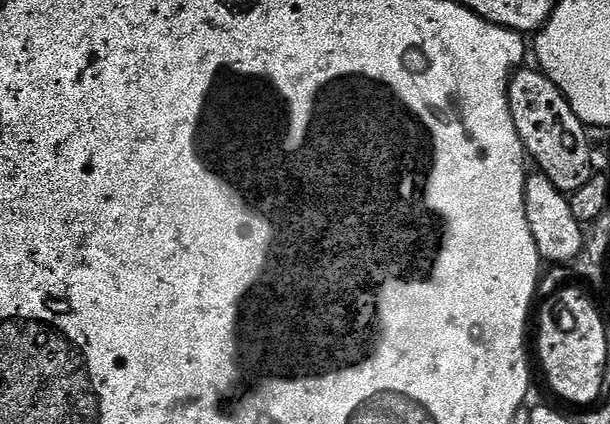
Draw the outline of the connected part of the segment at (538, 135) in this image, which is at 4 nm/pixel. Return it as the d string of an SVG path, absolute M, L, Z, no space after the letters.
M517 68L513 72L512 80L508 83L508 102L510 103L510 115L514 119L514 127L518 131L520 141L524 145L525 154L530 158L539 172L546 175L546 179L550 179L550 183L554 183L554 187L558 187L558 191L566 194L572 194L578 191L578 187L583 187L586 179L590 179L594 172L592 166L592 145L588 142L589 130L580 121L578 115L570 107L562 91L558 87L554 87L554 83L540 72L539 68L532 69Z

